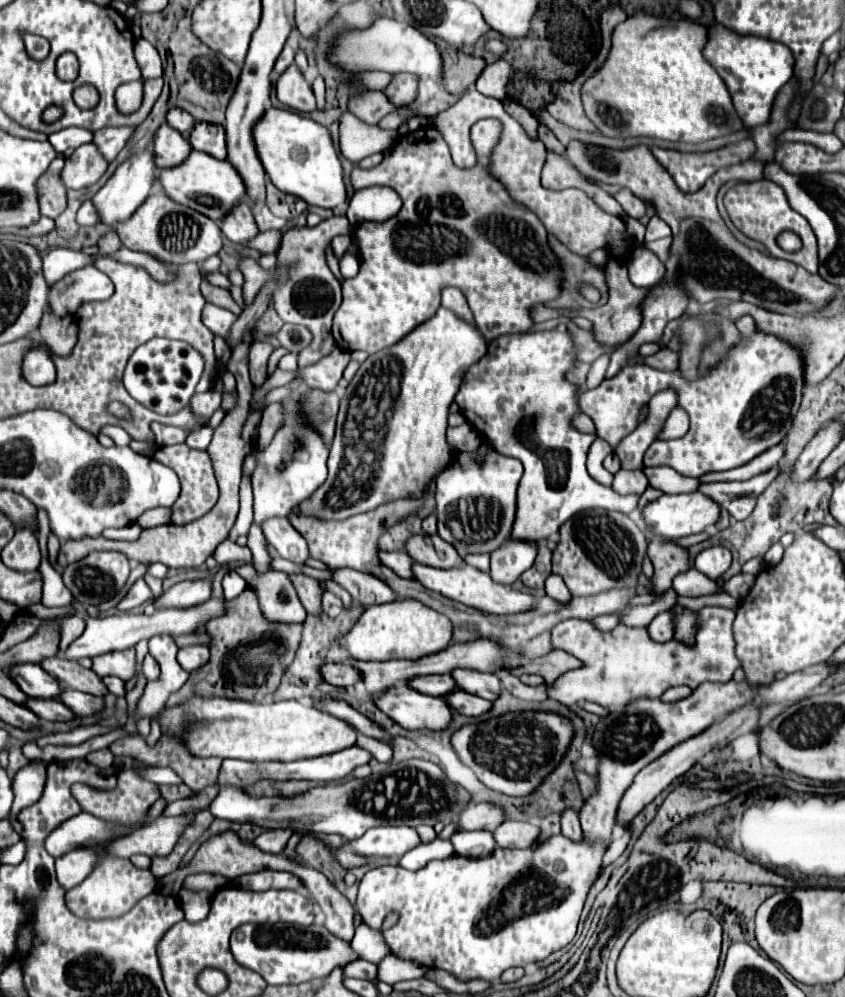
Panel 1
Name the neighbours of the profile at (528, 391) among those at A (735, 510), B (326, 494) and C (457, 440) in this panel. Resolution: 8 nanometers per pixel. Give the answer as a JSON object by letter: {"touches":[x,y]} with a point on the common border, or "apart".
{"A":"apart","B":{"touches":[473,364]},"C":{"touches":[475,430]}}

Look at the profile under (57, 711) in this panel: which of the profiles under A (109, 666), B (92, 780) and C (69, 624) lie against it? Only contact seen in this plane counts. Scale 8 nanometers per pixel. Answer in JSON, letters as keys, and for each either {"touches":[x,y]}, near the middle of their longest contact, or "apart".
{"A":"apart","B":"apart","C":"apart"}

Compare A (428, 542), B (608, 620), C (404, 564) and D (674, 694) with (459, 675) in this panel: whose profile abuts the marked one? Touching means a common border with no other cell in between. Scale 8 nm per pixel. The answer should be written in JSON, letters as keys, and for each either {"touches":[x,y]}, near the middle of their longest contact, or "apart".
{"A":"apart","B":"apart","C":"apart","D":"apart"}

